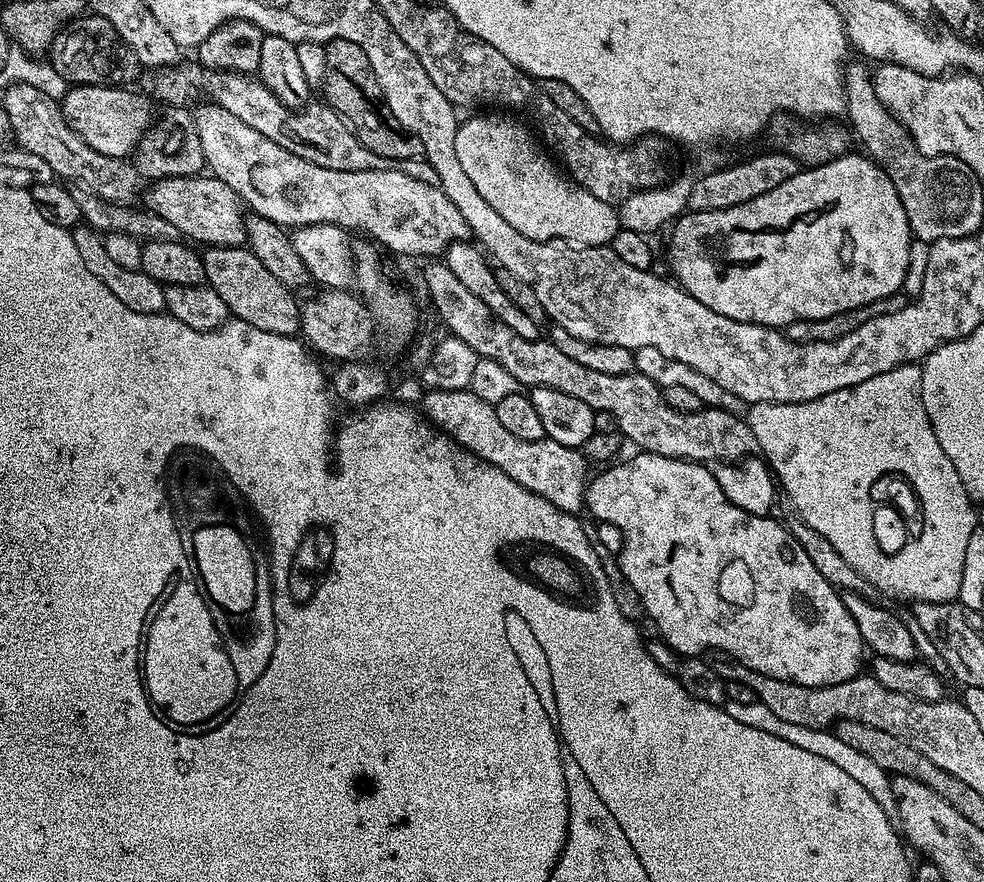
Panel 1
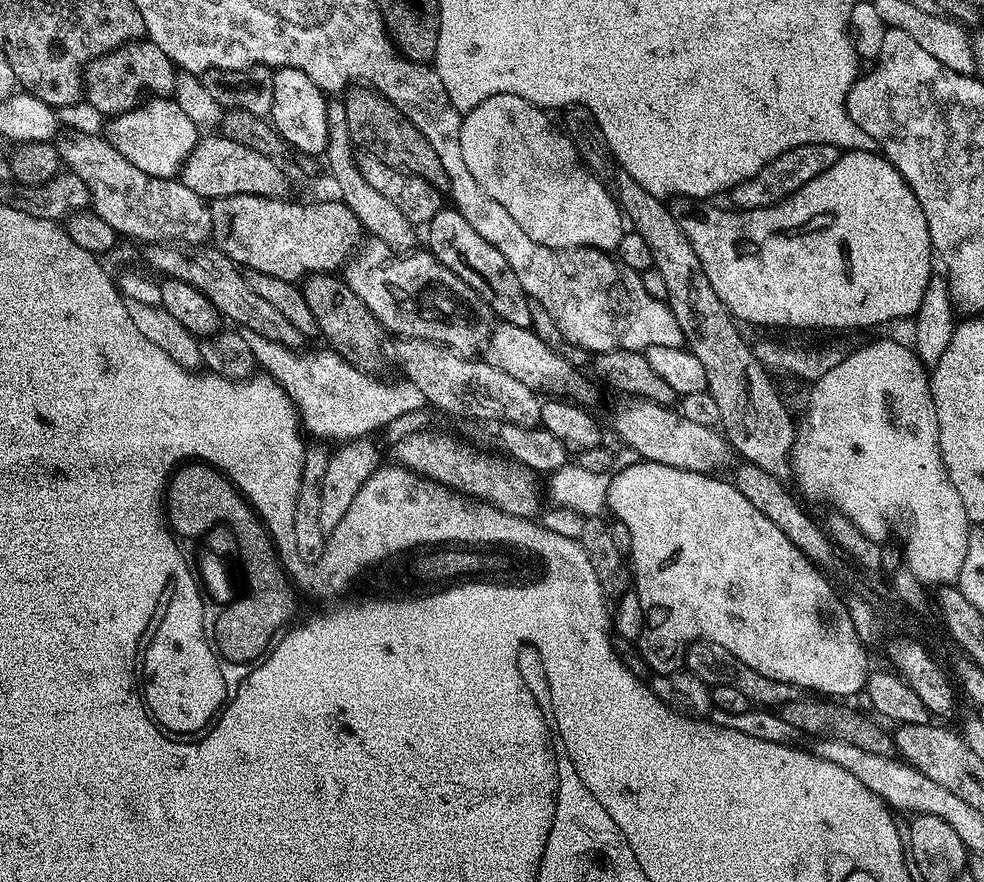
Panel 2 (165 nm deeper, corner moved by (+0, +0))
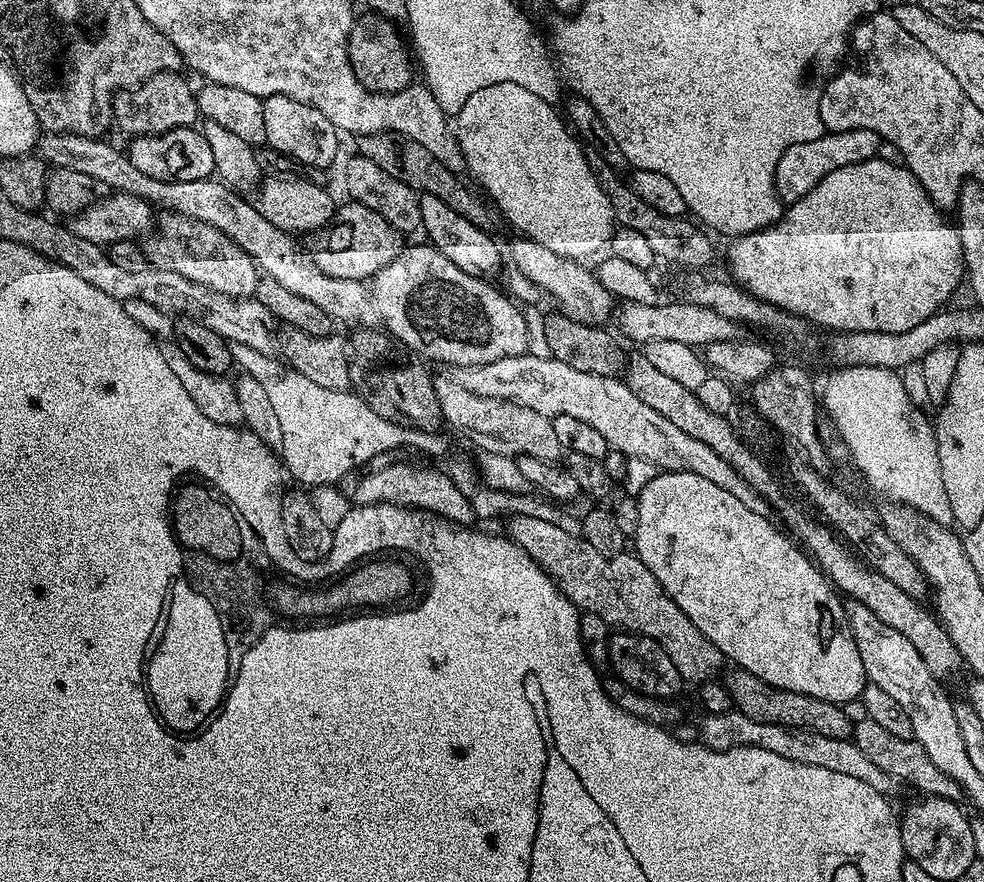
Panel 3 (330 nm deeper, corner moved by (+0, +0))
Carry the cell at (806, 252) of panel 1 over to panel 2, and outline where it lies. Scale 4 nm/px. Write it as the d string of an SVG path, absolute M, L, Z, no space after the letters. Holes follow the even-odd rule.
M845 151L838 158L838 162L834 162L834 166L830 166L830 170L826 170L826 174L818 174L818 178L814 178L814 182L806 182L806 186L802 186L802 190L798 190L792 196L786 197L782 202L778 202L774 206L766 206L758 210L746 210L745 212L733 210L731 207L715 208L715 203L700 202L689 210L685 216L679 217L682 230L686 234L686 238L690 238L690 246L694 246L694 254L698 254L698 262L702 262L702 270L706 274L706 278L710 282L710 286L714 286L714 294L718 294L718 298L722 298L722 302L728 307L728 311L732 313L737 321L748 324L765 324L768 328L852 328L848 330L860 330L856 328L876 328L879 324L888 324L891 320L900 320L903 316L912 318L916 315L916 310L923 300L923 296L930 292L928 283L932 280L932 260L934 261L934 253L932 250L932 239L930 238L930 230L926 226L926 214L922 214L922 206L918 206L918 198L914 198L914 190L910 190L910 186L902 178L900 171L895 168L888 157L875 152L849 152Z

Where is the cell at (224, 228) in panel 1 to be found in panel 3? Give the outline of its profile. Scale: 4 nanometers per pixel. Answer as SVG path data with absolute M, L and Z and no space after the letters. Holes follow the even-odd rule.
M359 202L347 203L339 205L332 223L319 237L320 249L314 252L314 259L330 278L368 282L402 255L402 236L378 210L370 210L370 206Z

